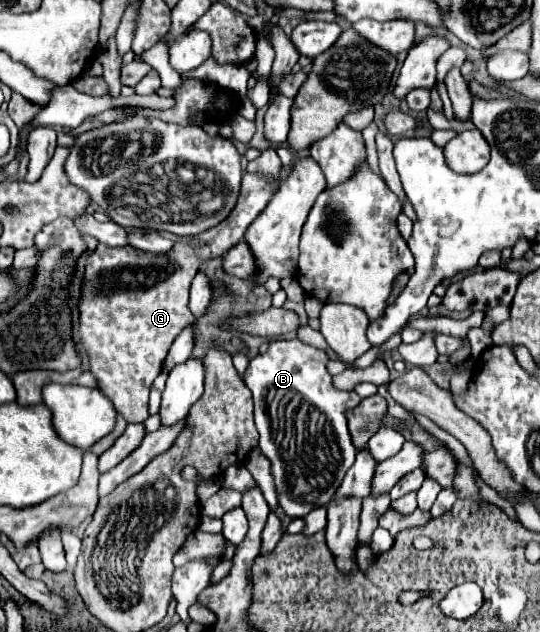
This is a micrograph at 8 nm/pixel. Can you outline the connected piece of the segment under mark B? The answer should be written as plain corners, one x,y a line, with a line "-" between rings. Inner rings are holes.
275,339
269,343
265,355
257,355
249,361
243,381
253,393
255,401
255,421
259,425
259,449
271,461
271,473
277,487
277,501
283,513
291,519
305,517
317,507
327,507
331,497
339,489
347,469
355,461
355,447
347,429
345,413
355,409
361,403
361,397
353,393
341,393
333,389
331,375
325,367
327,355
311,345
301,343
299,339

